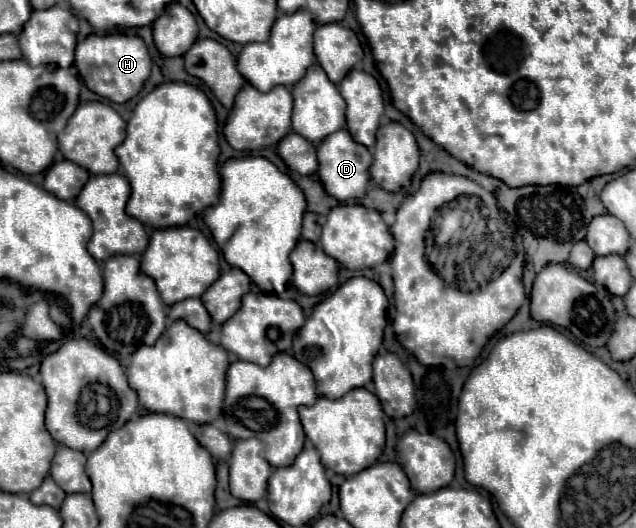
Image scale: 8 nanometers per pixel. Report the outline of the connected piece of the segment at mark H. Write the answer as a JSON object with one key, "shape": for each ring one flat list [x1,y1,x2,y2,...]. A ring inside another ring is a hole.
{"shape":[[90,34,76,46,74,66,78,68,78,74,92,92,96,92,102,98,108,98,110,102,126,102,142,90,146,78,150,76,152,62,148,48,140,36]]}

